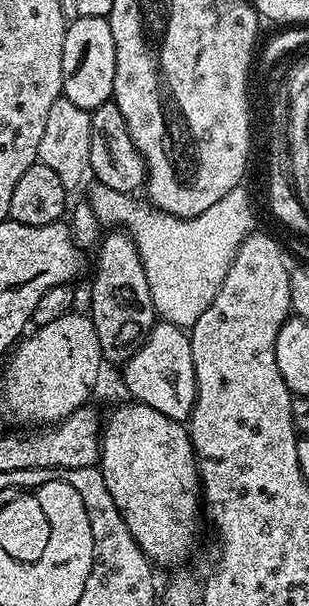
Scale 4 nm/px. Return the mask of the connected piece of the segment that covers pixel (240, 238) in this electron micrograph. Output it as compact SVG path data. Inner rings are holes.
M97 182L91 185L85 189L91 214L103 224L103 229L125 230L140 254L157 319L183 330L193 328L196 318L212 306L212 298L216 298L240 246L255 231L254 208L245 187L233 188L216 206L208 206L204 214L185 220L162 212L149 202L141 204L129 192L111 190Z

